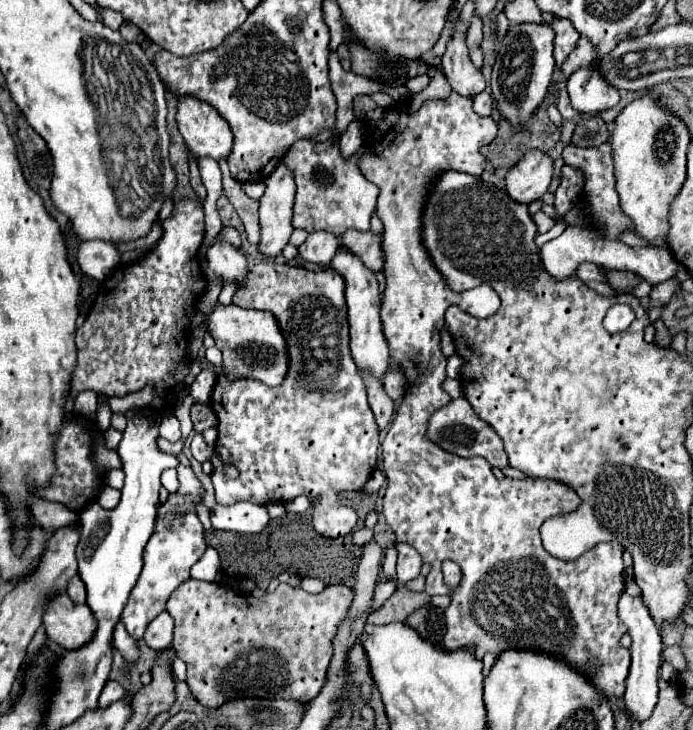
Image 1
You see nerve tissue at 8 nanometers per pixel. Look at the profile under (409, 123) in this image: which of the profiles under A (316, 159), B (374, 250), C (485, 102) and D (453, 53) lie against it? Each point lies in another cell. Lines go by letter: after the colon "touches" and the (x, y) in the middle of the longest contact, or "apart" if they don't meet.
A: touches (368, 179)
B: touches (382, 253)
C: touches (476, 112)
D: touches (462, 94)

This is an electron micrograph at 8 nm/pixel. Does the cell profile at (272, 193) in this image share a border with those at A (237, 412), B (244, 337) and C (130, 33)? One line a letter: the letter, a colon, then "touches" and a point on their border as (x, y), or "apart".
A: touches (270, 258)
B: apart
C: apart

